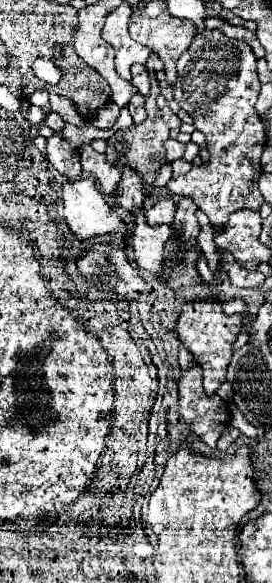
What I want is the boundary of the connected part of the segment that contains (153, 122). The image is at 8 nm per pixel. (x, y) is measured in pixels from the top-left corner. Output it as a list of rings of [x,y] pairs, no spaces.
[[[150,72],[150,82],[152,82],[152,92],[146,98],[148,118],[138,126],[130,126],[126,130],[118,130],[112,138],[108,138],[108,146],[106,146],[106,152],[104,152],[108,164],[112,164],[116,168],[132,166],[132,170],[136,170],[136,174],[140,174],[144,190],[154,188],[154,180],[158,178],[160,168],[162,168],[162,164],[166,160],[164,140],[168,140],[168,134],[170,134],[170,128],[162,122],[162,118],[158,116],[158,110],[156,110],[156,98],[160,94],[160,88],[158,88],[158,80],[154,78],[154,72]]]

